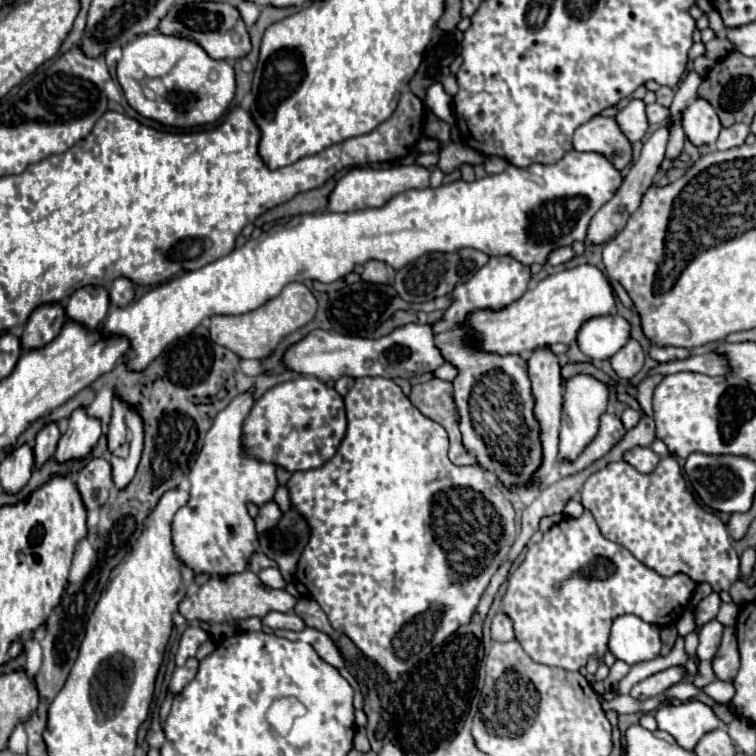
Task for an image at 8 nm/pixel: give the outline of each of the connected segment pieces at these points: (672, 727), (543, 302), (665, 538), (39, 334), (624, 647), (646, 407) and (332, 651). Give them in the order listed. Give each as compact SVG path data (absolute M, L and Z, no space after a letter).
M701 701L663 703L655 711L655 719L659 729L673 735L677 745L687 751L693 751L707 731L719 727L717 715Z
M579 265L575 269L567 269L545 277L537 283L535 289L529 289L523 297L499 311L471 311L461 323L461 327L469 333L473 345L483 353L495 353L501 357L523 355L543 345L573 343L583 321L597 315L609 315L613 305L613 289L605 275L593 265Z
M671 455L663 457L657 469L649 475L635 471L625 461L607 465L605 469L593 473L585 481L581 489L581 503L585 509L593 513L603 537L623 545L637 561L641 561L645 567L653 569L661 577L673 577L677 573L685 573L695 583L709 583L715 593L727 591L733 585L733 581L739 577L739 557L731 547L731 537L723 521L713 511L705 511L697 505L693 495L687 491L681 467Z
M41 305L31 313L23 335L21 335L21 347L23 349L39 349L51 343L59 331L63 329L67 317L65 309L61 305Z
M619 615L613 619L609 651L627 665L637 665L659 657L662 642L659 627L645 623L637 615Z
M653 375L653 377L643 379L637 385L637 401L639 401L641 409L645 411L645 415L649 415L649 417L653 417L653 391L662 379L663 375Z
M305 627L303 631L299 633L293 633L293 631L275 631L277 635L281 637L287 637L287 639L299 639L299 641L307 641L309 645L313 645L313 649L319 653L319 657L323 657L323 661L327 661L329 665L341 669L345 667L345 659L337 647L337 643L323 631L319 629L313 629L313 627Z

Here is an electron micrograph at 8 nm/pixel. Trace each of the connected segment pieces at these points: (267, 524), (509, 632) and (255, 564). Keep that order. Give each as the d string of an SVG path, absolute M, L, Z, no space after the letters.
M273 501L267 503L267 505L263 505L263 507L259 509L259 517L255 519L257 535L261 537L267 529L273 529L273 527L279 523L279 519L281 519L281 511L279 511L279 507L277 507Z
M495 615L491 621L491 639L507 643L513 639L513 629L511 629L511 619L507 615Z
M257 552L251 556L249 560L249 567L257 574L262 569L277 567L277 564L272 559L269 559L265 554Z

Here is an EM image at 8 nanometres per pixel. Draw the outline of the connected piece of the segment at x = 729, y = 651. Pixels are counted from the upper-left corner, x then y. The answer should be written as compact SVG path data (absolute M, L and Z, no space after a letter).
M725 627L725 635L723 641L715 653L715 657L711 659L711 667L717 679L721 681L733 681L735 673L739 669L739 651L735 645L735 629L733 627Z

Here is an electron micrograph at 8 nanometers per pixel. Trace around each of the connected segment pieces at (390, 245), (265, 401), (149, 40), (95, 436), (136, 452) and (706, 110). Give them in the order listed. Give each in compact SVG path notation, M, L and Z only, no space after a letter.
M569 151L555 165L529 165L525 169L509 165L503 173L487 175L477 181L453 181L441 187L411 189L395 195L387 205L379 209L363 209L353 213L311 213L297 215L285 225L275 225L265 231L259 239L249 239L243 247L231 251L229 255L217 259L211 265L205 265L197 271L189 271L181 277L175 277L159 287L147 291L141 299L133 301L127 309L111 309L107 319L101 323L99 333L103 337L125 337L129 339L129 349L123 353L121 361L127 371L143 371L147 365L157 359L167 345L191 333L203 319L213 315L243 315L269 299L277 297L287 283L319 279L321 283L333 283L353 271L355 265L367 261L383 261L395 271L407 263L433 253L451 253L465 247L483 251L489 257L509 255L523 265L545 265L551 251L561 247L571 247L575 241L587 239L587 229L593 215L617 193L621 187L621 173L601 157L599 153L579 153Z
M301 375L275 385L255 401L243 421L243 455L263 463L273 463L289 473L323 467L339 449L347 431L343 397L317 377Z
M145 33L127 43L117 63L117 79L127 103L139 115L177 129L219 121L235 97L235 69L227 61L209 57L191 39L163 33Z
M85 409L73 411L73 415L69 417L69 423L67 423L67 431L59 439L59 445L55 451L55 461L65 463L65 461L85 459L97 445L99 437L101 437L101 423L93 417L89 417Z
M117 397L113 399L113 417L109 423L107 441L113 483L121 491L131 483L139 465L143 451L143 423L141 417Z
M695 99L683 113L683 129L695 147L713 145L719 137L721 121L707 101Z

